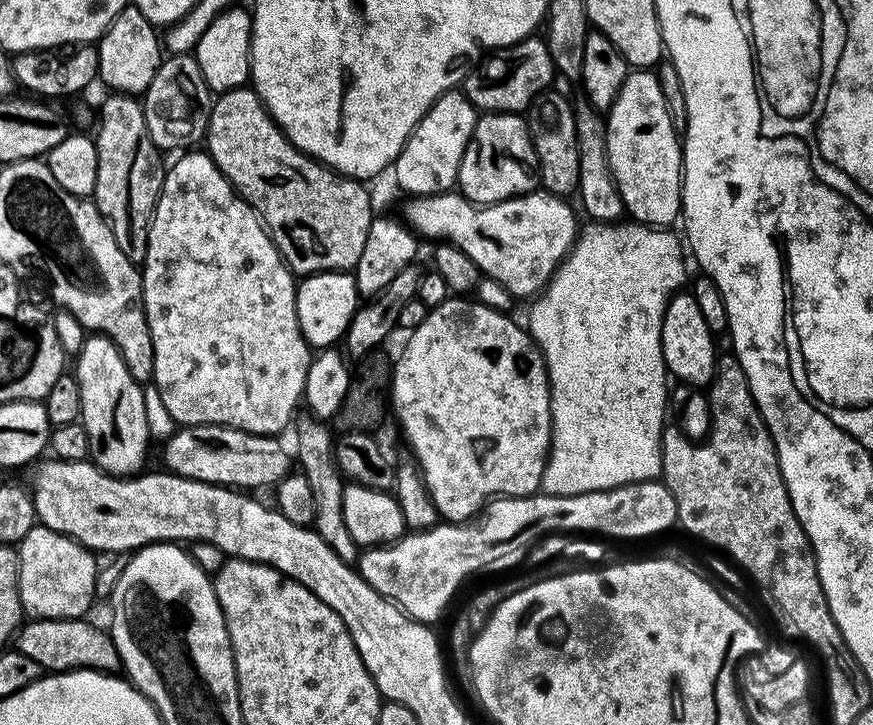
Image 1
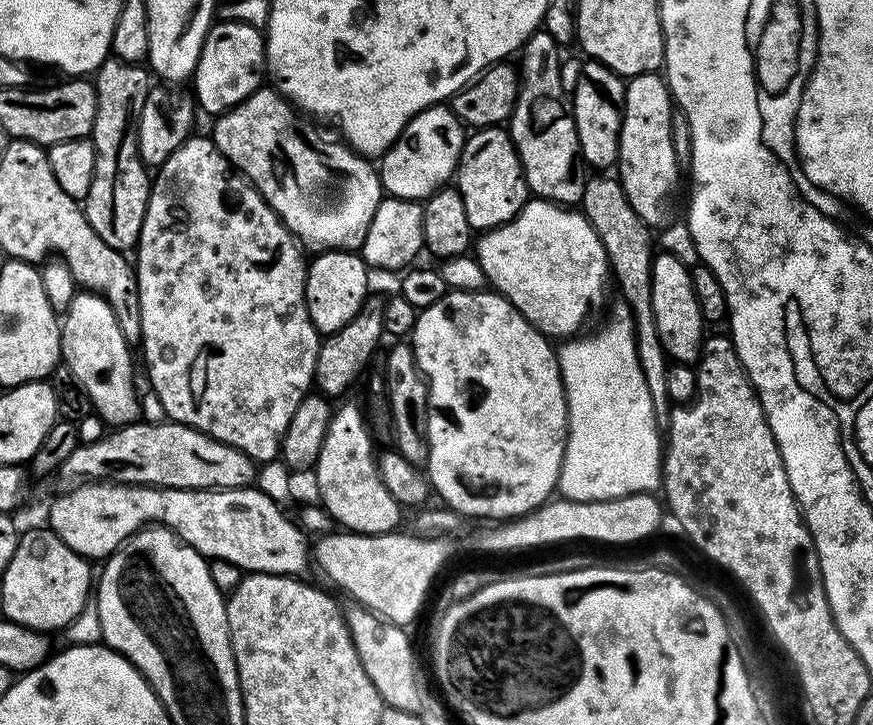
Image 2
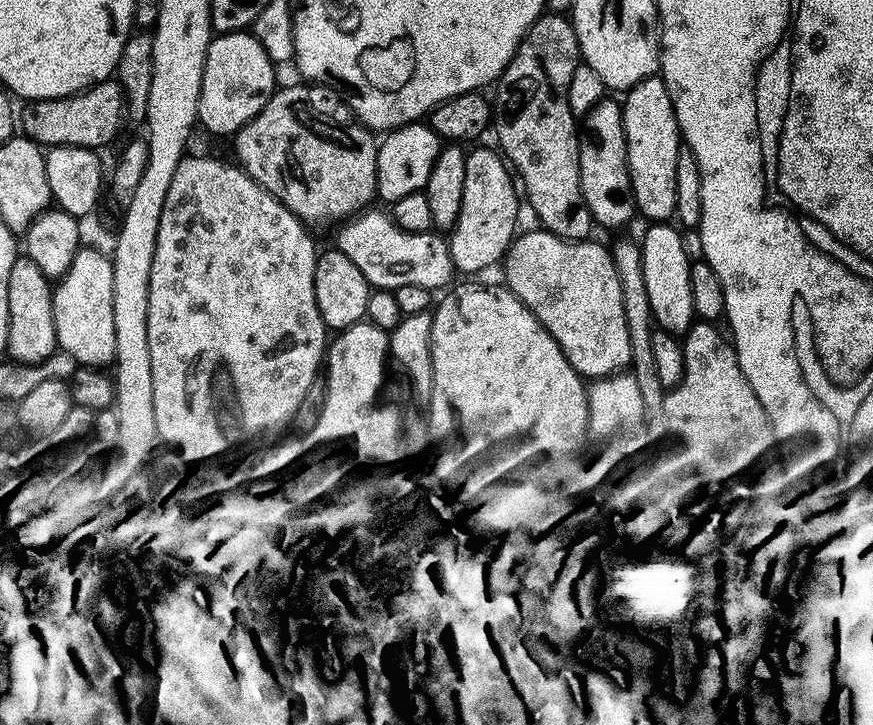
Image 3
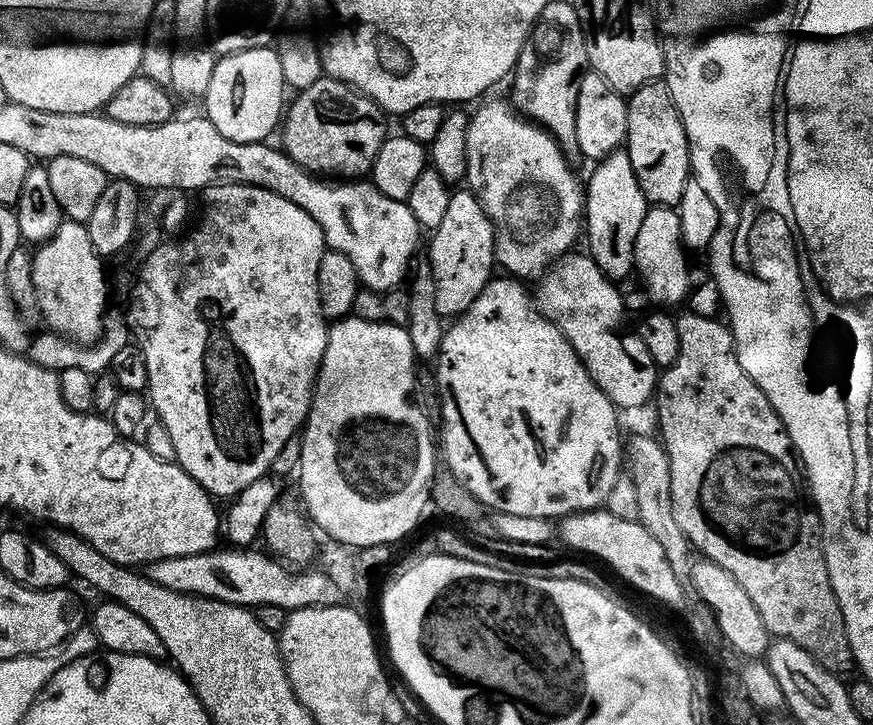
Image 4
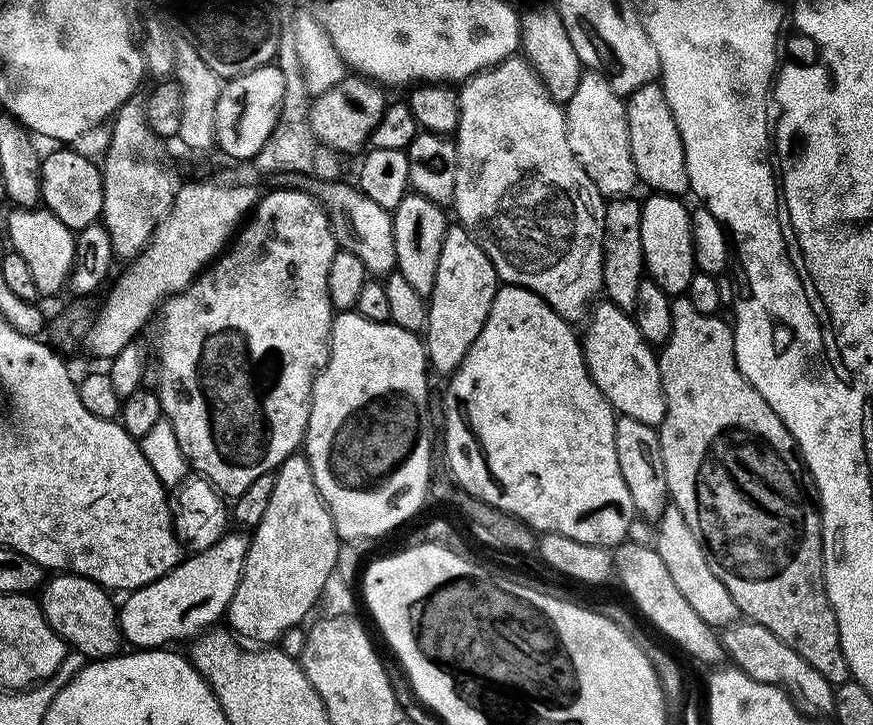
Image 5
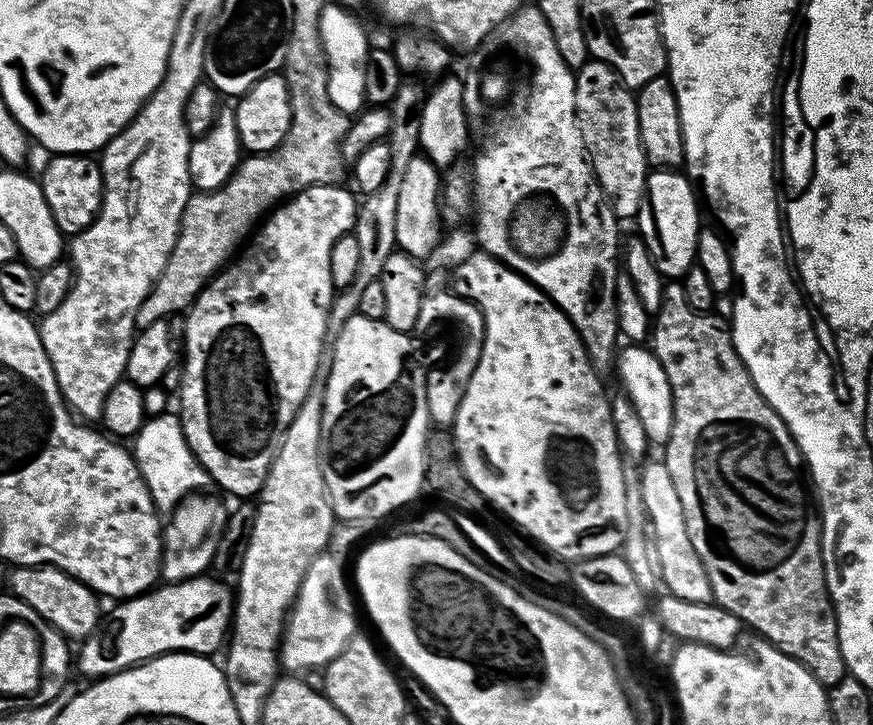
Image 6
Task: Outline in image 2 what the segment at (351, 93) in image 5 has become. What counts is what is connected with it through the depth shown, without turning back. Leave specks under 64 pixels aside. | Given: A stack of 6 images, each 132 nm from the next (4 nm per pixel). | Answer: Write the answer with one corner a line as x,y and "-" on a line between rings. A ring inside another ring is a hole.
262,86
252,96
233,107
231,111
221,113
220,116
215,119
213,124
215,124
215,126
214,133
212,133
212,139
218,146
220,153
223,154
233,168
240,172
240,174
252,184
271,208
279,214
283,224
293,232
293,235
296,236
301,242
301,245
309,253
319,254
321,252
326,252
327,250
336,249
357,251
361,245
364,244
366,230
369,229
369,224
373,220
374,211
376,211
381,204
384,197
379,171
367,157
361,156
355,149
349,148
347,143
344,143
339,139
336,139
337,141
332,140
331,136
326,134
325,130
322,129
325,127
319,126
311,117
302,115
276,91
275,87
272,86

